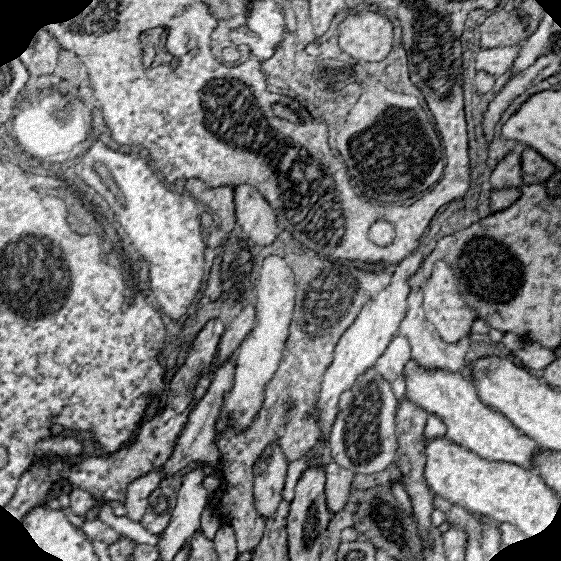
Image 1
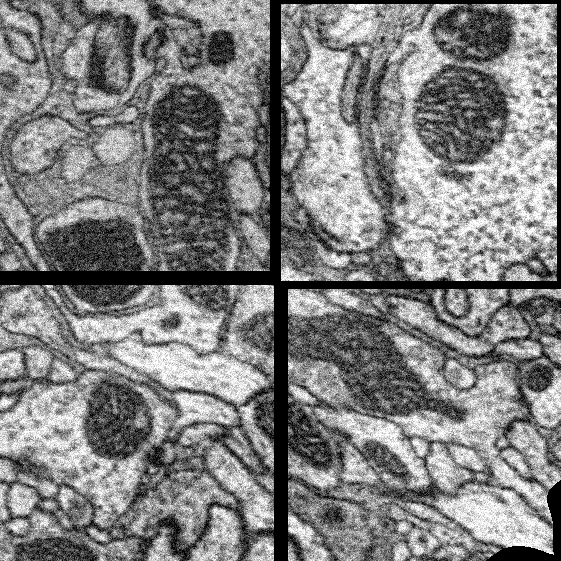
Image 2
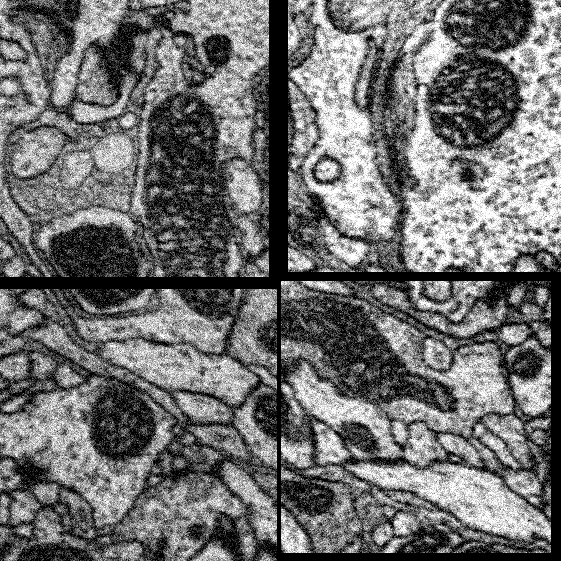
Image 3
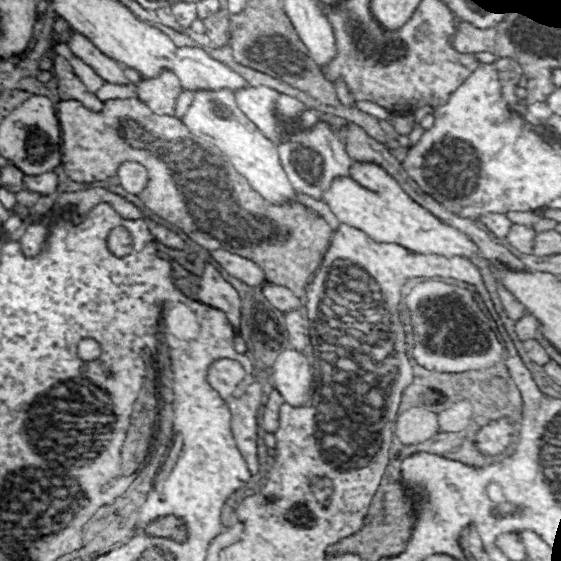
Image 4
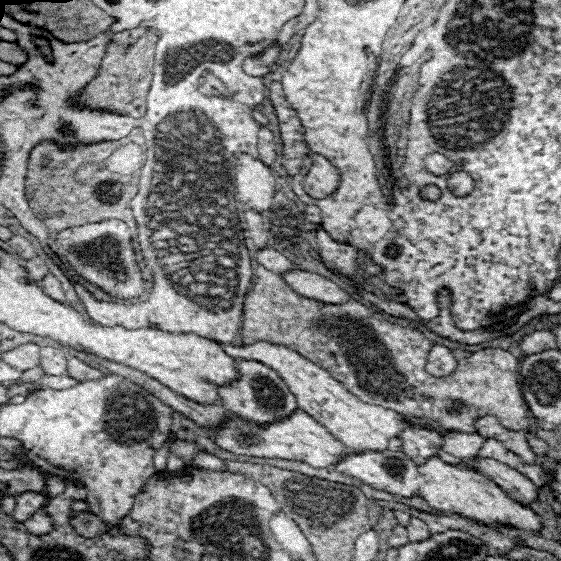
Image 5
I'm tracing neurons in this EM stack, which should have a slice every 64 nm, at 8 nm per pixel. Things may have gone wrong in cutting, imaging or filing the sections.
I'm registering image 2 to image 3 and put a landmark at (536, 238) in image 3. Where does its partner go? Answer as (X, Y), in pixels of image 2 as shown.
(525, 251)

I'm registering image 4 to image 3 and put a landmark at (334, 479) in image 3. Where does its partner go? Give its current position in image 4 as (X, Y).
(249, 67)

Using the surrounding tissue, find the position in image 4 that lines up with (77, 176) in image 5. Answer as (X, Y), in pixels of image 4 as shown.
(466, 415)

